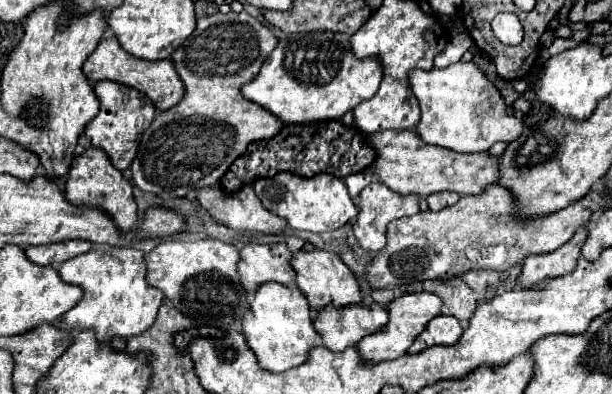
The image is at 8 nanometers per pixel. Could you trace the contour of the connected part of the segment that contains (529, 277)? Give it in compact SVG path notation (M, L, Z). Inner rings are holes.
M582 227L558 251L550 251L546 255L528 255L522 261L522 271L518 275L518 289L534 289L546 279L554 279L558 275L574 271L574 263L580 257L580 249L582 243L586 241L586 235L588 231L586 227Z

